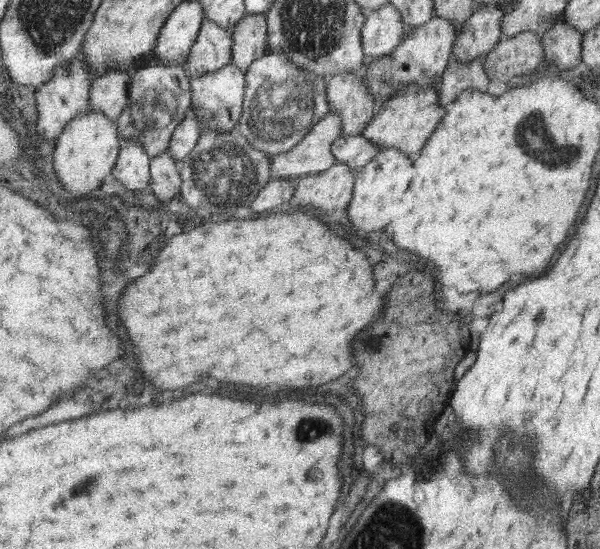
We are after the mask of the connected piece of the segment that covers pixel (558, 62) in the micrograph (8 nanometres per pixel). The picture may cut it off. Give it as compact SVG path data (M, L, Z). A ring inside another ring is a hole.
M560 16L555 20L555 23L552 24L549 30L545 30L545 32L540 35L545 62L549 59L549 62L557 66L559 70L572 69L581 61L581 38L581 32L577 32L577 30L571 28L571 26L567 26L565 20Z

